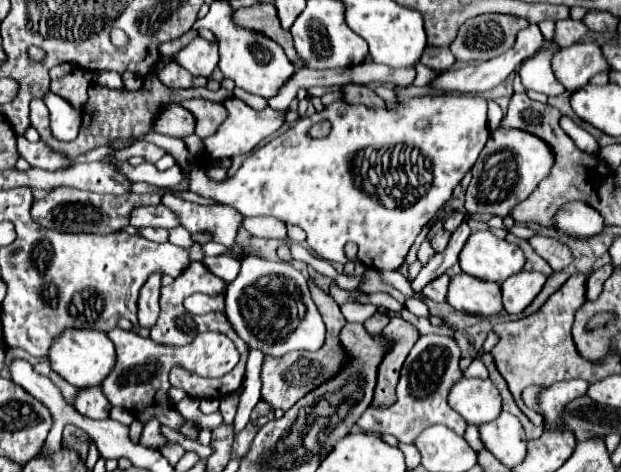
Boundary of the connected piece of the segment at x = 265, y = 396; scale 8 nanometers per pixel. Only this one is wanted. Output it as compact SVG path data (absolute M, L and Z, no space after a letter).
M309 281L309 291L311 291L311 297L327 325L327 337L325 337L325 343L319 351L315 353L303 353L303 351L291 351L283 357L271 357L271 355L265 355L263 359L263 365L261 365L261 399L269 405L273 405L275 409L283 409L287 411L289 407L293 407L305 393L309 393L311 389L319 387L321 381L327 381L331 375L335 375L341 367L343 367L343 361L345 361L345 353L339 345L339 329L345 325L345 317L343 313L339 311L339 305L333 301L331 295L323 293L313 281Z

